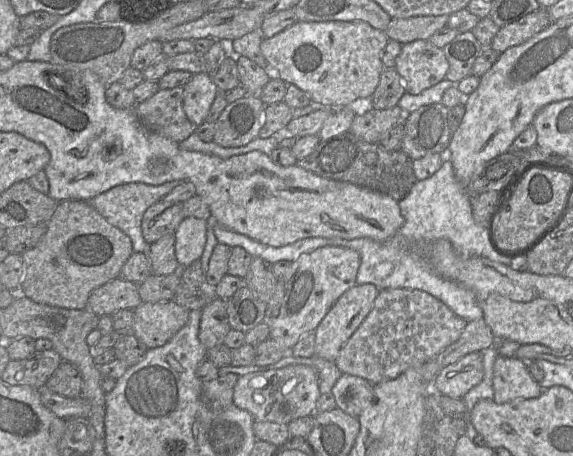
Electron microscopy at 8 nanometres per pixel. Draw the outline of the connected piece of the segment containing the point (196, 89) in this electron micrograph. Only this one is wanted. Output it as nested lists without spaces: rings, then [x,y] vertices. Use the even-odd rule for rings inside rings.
[[[209,73],[193,74],[183,86],[183,109],[188,119],[197,126],[204,122],[217,94],[218,88]]]

